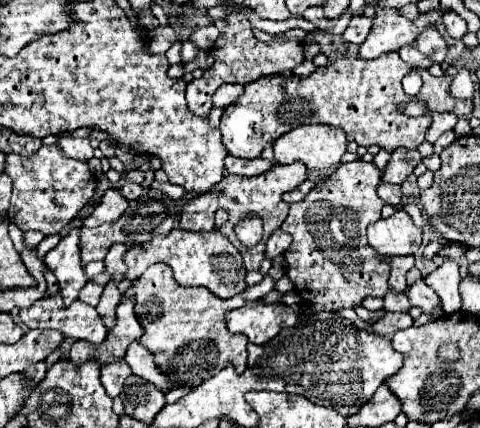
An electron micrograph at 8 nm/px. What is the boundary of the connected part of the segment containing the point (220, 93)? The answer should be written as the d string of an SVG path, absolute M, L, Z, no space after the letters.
M221 85L217 89L217 93L213 95L213 107L225 109L229 105L233 105L233 101L237 101L237 97L241 95L243 85Z

